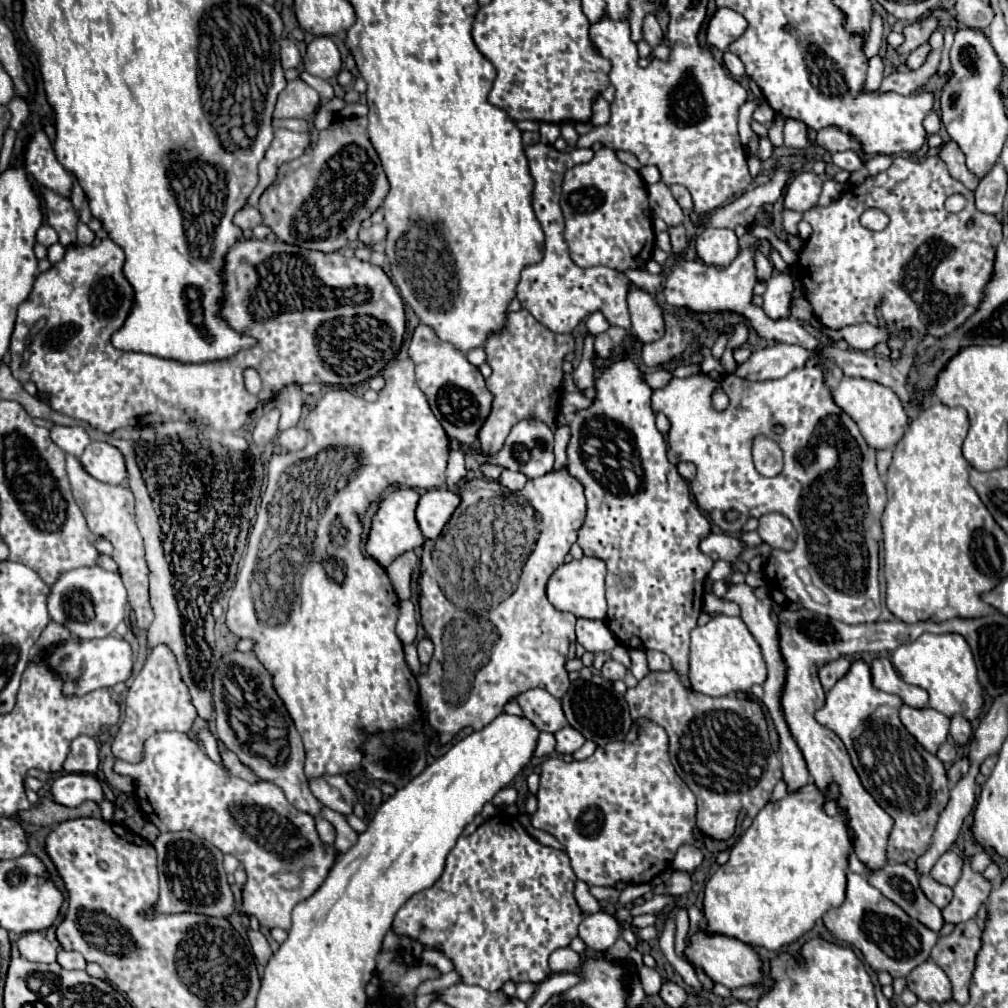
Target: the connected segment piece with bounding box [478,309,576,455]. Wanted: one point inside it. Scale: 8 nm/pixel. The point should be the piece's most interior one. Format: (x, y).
(526, 360)

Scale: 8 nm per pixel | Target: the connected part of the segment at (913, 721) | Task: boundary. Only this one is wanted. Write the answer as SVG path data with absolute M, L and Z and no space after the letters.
M900 707L900 719L904 727L916 737L916 741L930 753L936 753L938 745L948 739L950 719L932 707Z

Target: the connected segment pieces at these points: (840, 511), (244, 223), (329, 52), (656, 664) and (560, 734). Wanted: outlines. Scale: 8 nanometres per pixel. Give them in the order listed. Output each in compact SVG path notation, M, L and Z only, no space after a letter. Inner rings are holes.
M806 365L802 369L794 369L790 371L786 377L782 379L768 379L768 381L744 381L742 377L736 377L736 375L724 375L722 381L716 381L704 373L698 373L698 375L692 375L692 377L686 377L686 379L672 379L664 389L658 389L652 393L652 409L654 411L662 411L666 413L666 417L670 419L672 427L668 431L668 459L672 463L678 463L678 461L692 461L698 469L696 473L696 479L690 481L690 489L692 489L692 495L694 495L694 487L696 487L696 503L702 511L706 511L710 515L710 519L714 521L714 525L718 525L724 533L728 535L738 535L742 531L742 525L750 519L750 517L762 517L762 515L768 515L768 513L782 513L784 517L788 517L792 521L792 525L796 527L798 531L798 543L796 547L788 553L788 563L768 563L768 567L764 567L764 577L766 577L766 585L770 589L770 595L772 599L780 605L780 607L786 607L786 609L810 609L814 613L820 613L820 615L826 615L826 617L832 617L832 619L840 619L844 623L872 623L878 619L880 615L880 589L878 589L878 539L882 539L882 527L880 527L880 517L882 517L882 511L884 511L884 505L886 505L886 487L876 471L876 451L868 447L868 443L864 441L858 425L832 401L832 391L826 387L824 383L824 371L820 365ZM716 389L724 389L724 393L728 395L730 399L730 405L724 409L724 411L716 411L712 407L712 395ZM780 425L784 427L782 433L776 433L774 427ZM756 435L766 435L770 439L774 439L782 451L784 451L784 469L780 475L776 477L764 477L760 475L756 469L754 469L754 463L752 463L752 455L750 455L750 449L752 449L752 439ZM728 509L736 509L740 513L740 517L734 521L734 523L728 523L724 521L724 511ZM798 569L806 569L812 577L812 583L824 591L824 595L828 597L828 603L816 603L812 601L812 597L808 595L806 587L802 585L802 579L798 577Z
M246 205L242 211L236 213L234 223L236 223L238 227L242 227L244 231L246 231L246 229L254 229L254 227L262 225L262 215L260 215L260 211L258 211L256 207Z
M314 37L308 43L304 67L310 75L322 77L322 79L330 79L338 75L342 67L342 59L334 41L330 37Z
M648 651L648 667L650 671L670 671L672 669L672 663L670 663L670 657L660 653L660 651Z
M566 725L564 729L560 729L560 731L556 731L554 733L556 735L556 741L558 741L558 745L556 745L556 751L558 753L574 753L576 749L580 749L582 745L584 745L584 737L580 737L580 733L576 733L576 729L572 729L570 725Z

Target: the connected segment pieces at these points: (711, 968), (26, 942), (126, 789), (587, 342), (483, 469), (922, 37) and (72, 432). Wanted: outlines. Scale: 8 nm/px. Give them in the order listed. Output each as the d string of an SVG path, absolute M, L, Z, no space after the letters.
M702 927L692 937L692 943L686 947L686 955L688 955L688 961L704 969L704 973L712 981L722 983L730 989L744 987L744 985L758 985L762 983L762 977L764 977L764 963L752 945L746 945L738 939L724 937L724 935L706 935Z
M38 931L20 935L18 949L20 949L20 955L28 961L38 961L38 963L56 961L56 947Z
M106 757L106 759L102 761L102 771L104 771L106 781L108 781L116 791L126 793L126 795L132 795L132 793L134 793L134 781L132 781L130 777L116 775L116 773L112 771L112 759L110 759L110 757Z
M586 335L584 339L584 353L582 353L582 361L578 363L578 367L574 369L572 377L574 377L574 383L578 385L578 389L588 389L594 385L594 337L592 335Z
M482 463L480 465L480 473L484 475L484 479L490 479L490 481L500 481L502 471L504 471L504 467L494 465L494 463Z
M934 15L922 19L922 21L916 21L916 23L908 25L908 27L904 27L904 37L906 37L906 41L898 47L898 53L910 53L910 51L918 49L920 45L924 45L924 43L930 39L930 35L932 35L938 27L940 27L940 19L934 17Z
M54 425L50 429L50 437L60 449L64 449L68 455L74 455L74 457L80 457L84 447L90 443L90 437L86 435L86 431L82 427Z

